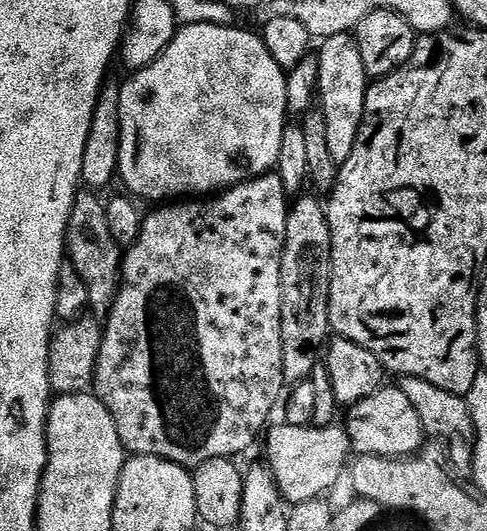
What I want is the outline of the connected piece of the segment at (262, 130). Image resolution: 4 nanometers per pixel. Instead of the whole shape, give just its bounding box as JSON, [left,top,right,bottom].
[117,24,288,204]

